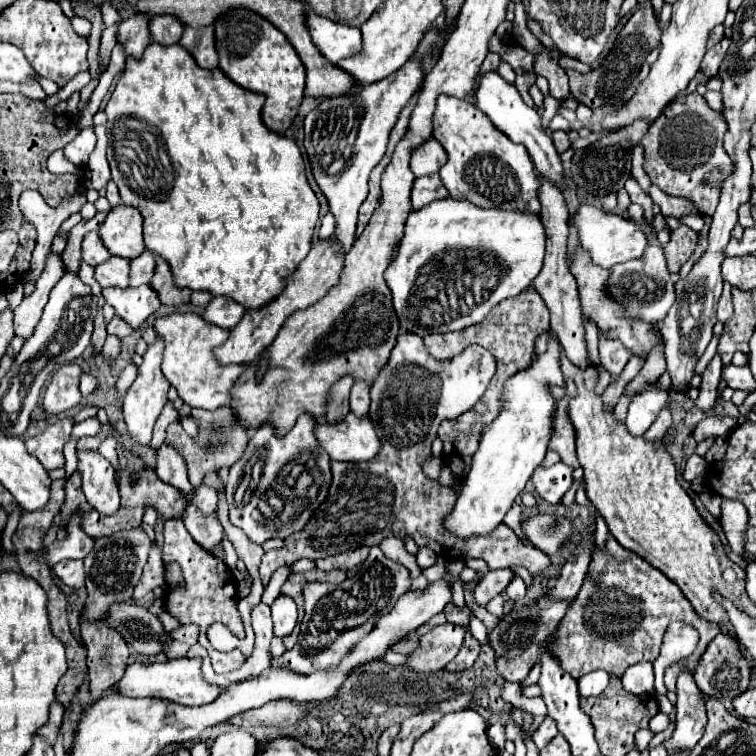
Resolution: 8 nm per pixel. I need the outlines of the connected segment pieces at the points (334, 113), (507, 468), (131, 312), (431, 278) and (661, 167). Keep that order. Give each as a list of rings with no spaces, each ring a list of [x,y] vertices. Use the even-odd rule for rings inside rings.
[[[409,60],[391,78],[363,86],[359,92],[321,102],[305,116],[305,150],[309,154],[311,172],[325,194],[331,214],[335,216],[333,238],[339,242],[341,254],[355,242],[357,210],[367,198],[369,172],[379,164],[387,150],[387,138],[395,126],[399,112],[421,86],[423,72],[417,60]]]
[[[551,340],[547,352],[535,358],[527,370],[507,380],[503,408],[499,416],[483,430],[471,470],[461,480],[461,494],[455,502],[455,508],[451,514],[447,514],[447,518],[443,518],[443,528],[449,534],[455,534],[457,538],[481,536],[493,532],[503,522],[513,500],[521,494],[533,470],[545,458],[555,410],[555,398],[551,398],[547,390],[551,384],[563,384],[557,340]]]
[[[149,284],[137,288],[103,288],[103,298],[133,328],[139,328],[159,306],[159,294]]]
[[[455,198],[435,200],[421,210],[409,214],[405,234],[397,258],[385,270],[387,286],[393,294],[393,306],[399,316],[401,328],[419,336],[435,332],[455,332],[481,322],[489,310],[511,296],[517,296],[539,274],[545,258],[545,226],[539,214],[519,210],[479,208],[471,202]]]
[[[699,92],[681,94],[667,106],[667,110],[663,110],[663,114],[643,136],[643,168],[651,176],[651,182],[665,194],[689,198],[697,204],[701,214],[712,216],[720,197],[717,182],[723,182],[723,178],[735,170],[735,166],[731,166],[731,158],[727,158],[727,152],[723,150],[725,132],[727,122],[723,122],[723,114],[715,112]],[[712,186],[715,186],[715,199]]]

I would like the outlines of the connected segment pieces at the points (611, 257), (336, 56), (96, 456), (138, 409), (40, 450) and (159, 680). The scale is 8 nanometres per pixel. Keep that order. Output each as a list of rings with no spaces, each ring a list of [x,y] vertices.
[[[581,203],[575,216],[569,218],[569,226],[575,226],[579,232],[581,248],[591,254],[591,260],[599,264],[601,268],[611,268],[619,262],[627,262],[633,258],[641,258],[647,248],[647,236],[643,228],[623,214],[605,212],[603,209],[595,208],[586,203]]]
[[[305,4],[305,12],[307,12],[307,24],[309,24],[311,38],[329,62],[337,64],[339,60],[349,58],[363,48],[363,38],[361,38],[359,28],[343,26],[329,18],[317,16],[307,4]]]
[[[81,450],[77,452],[77,458],[87,502],[99,514],[115,514],[119,510],[119,490],[111,462],[95,450]]]
[[[157,336],[155,342],[143,354],[143,364],[139,366],[137,378],[129,386],[129,390],[125,394],[125,400],[123,400],[123,414],[125,414],[125,422],[129,426],[129,434],[133,434],[139,444],[149,444],[153,424],[159,418],[159,414],[161,414],[161,410],[163,410],[163,406],[167,402],[169,382],[167,382],[167,378],[163,378],[163,372],[159,370],[161,356],[163,356],[163,338]]]
[[[63,418],[59,422],[51,422],[41,434],[27,438],[25,446],[31,456],[35,456],[45,470],[55,470],[65,466],[63,446],[69,442],[73,422],[71,418]]]
[[[177,658],[167,662],[129,664],[123,678],[113,686],[113,692],[119,692],[123,696],[155,696],[185,706],[203,706],[219,696],[219,688],[205,682],[201,676],[201,658]]]

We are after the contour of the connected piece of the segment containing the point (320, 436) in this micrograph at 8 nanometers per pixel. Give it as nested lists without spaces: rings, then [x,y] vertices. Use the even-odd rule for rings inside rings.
[[[347,414],[343,418],[341,424],[327,424],[327,422],[319,422],[319,426],[315,428],[315,436],[321,442],[321,446],[327,450],[327,454],[331,456],[331,460],[345,460],[345,462],[367,462],[371,458],[375,458],[375,454],[379,454],[379,436],[375,434],[375,426],[371,422],[371,418],[367,416],[355,416],[355,414]]]

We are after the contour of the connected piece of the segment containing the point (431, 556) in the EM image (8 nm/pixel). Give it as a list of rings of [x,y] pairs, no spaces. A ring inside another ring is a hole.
[[[419,548],[419,552],[417,552],[417,564],[421,568],[429,568],[435,562],[437,562],[437,554],[435,552],[431,552],[429,548]]]

